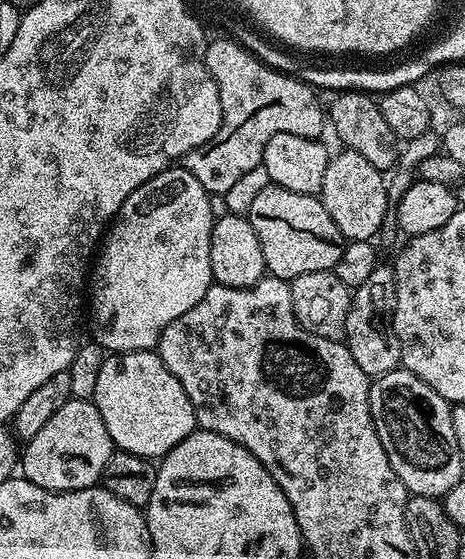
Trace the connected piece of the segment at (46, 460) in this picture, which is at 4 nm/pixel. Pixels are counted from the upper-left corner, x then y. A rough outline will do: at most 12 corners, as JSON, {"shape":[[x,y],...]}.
{"shape":[[70,398],[20,473],[48,490],[98,485],[115,447],[97,405]]}

